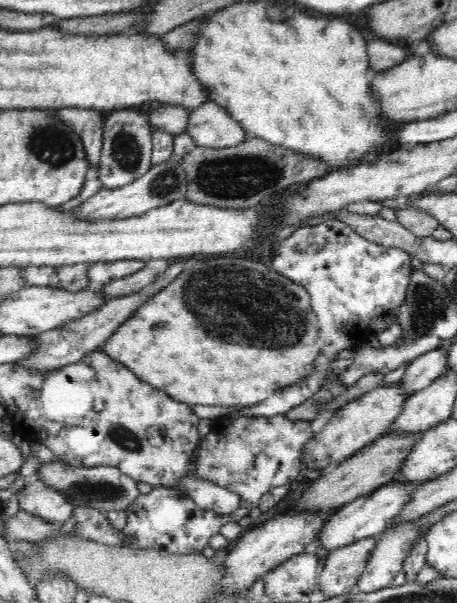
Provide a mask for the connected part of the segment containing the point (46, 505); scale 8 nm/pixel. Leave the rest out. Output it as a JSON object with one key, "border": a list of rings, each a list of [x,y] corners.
{"border":[[[43,481],[24,487],[18,492],[20,510],[50,523],[65,524],[72,518],[73,504],[67,502],[63,494],[47,487]]]}

